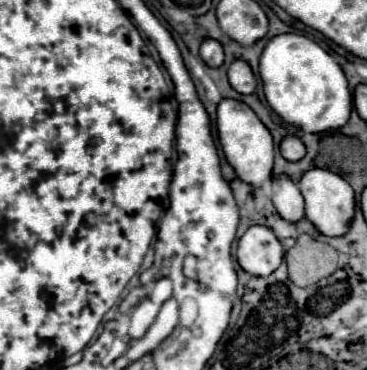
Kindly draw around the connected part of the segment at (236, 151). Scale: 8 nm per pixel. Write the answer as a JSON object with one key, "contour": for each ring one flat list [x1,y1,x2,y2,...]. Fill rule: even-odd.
{"contour":[[231,98,221,100,217,106,217,132,219,132,219,142,225,152,225,158,233,166,241,182,259,188,267,180,271,180,273,138,269,130,265,128,265,124,255,116,255,112,247,104,239,100,231,100]]}

